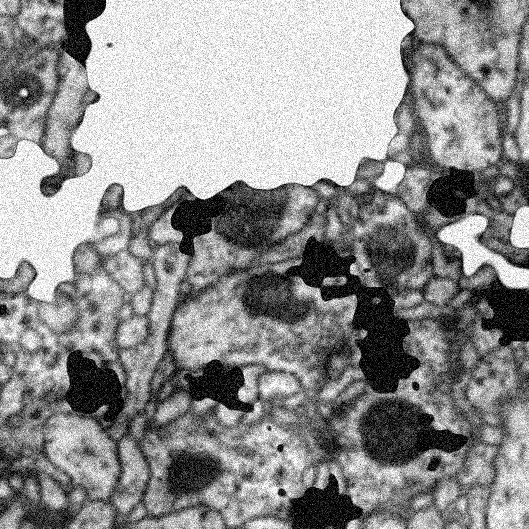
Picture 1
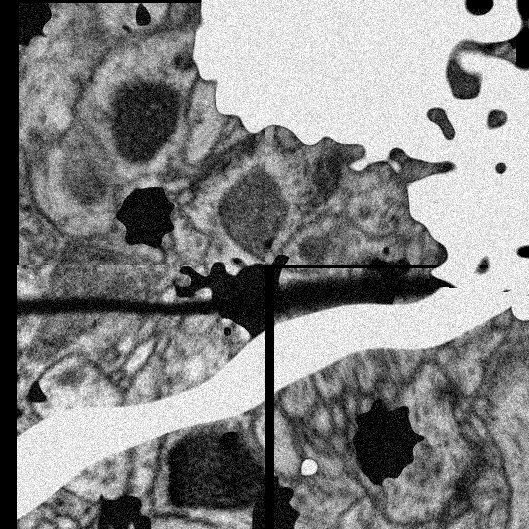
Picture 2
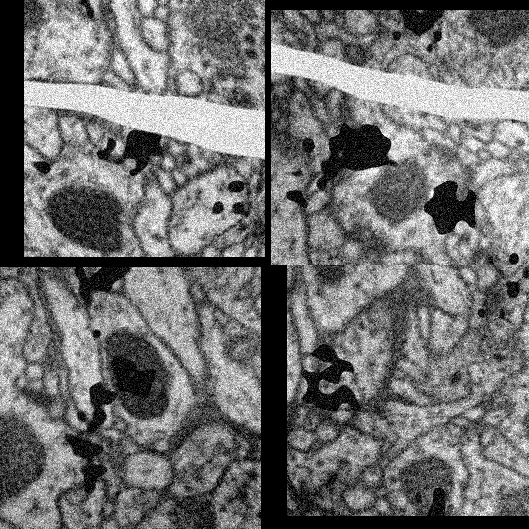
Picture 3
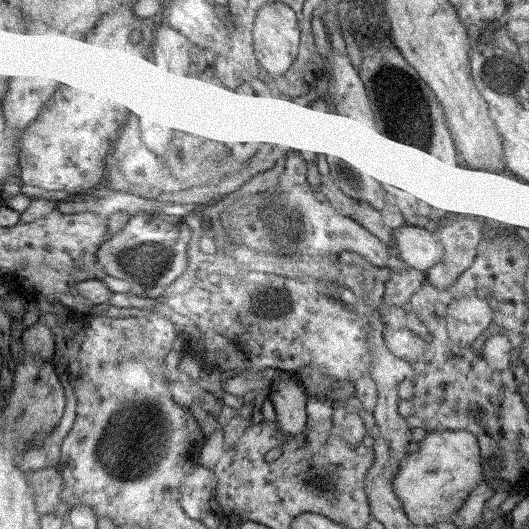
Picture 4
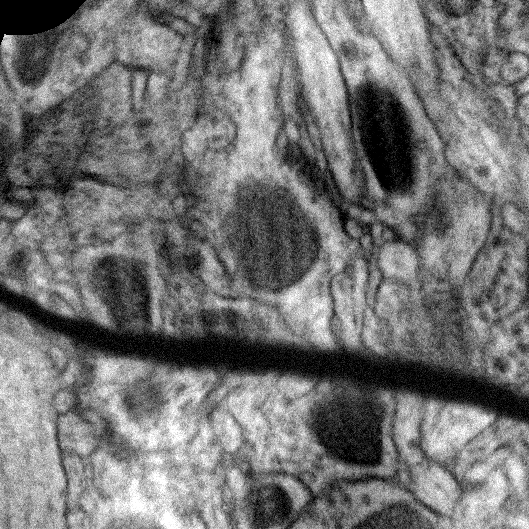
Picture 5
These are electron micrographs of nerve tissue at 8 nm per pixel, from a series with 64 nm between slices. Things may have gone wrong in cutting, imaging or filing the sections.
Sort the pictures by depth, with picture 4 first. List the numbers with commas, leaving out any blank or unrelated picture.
4, 1, 3, 5, 2

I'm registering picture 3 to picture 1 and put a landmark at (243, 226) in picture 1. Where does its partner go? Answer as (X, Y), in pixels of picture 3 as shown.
(6, 473)

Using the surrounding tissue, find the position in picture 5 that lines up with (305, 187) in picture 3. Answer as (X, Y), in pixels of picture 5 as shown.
(43, 387)

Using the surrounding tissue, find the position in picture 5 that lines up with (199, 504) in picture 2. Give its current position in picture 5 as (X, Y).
(358, 463)

